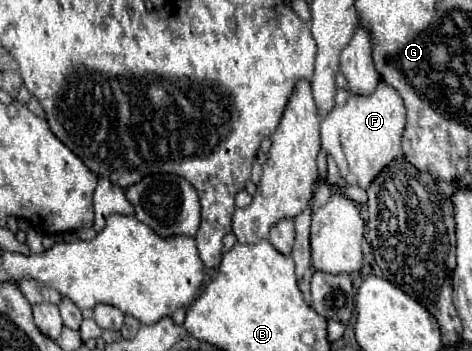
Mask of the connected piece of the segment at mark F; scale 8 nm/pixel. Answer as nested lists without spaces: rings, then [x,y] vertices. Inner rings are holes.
[[[380,78],[372,94],[350,94],[344,106],[336,106],[322,118],[322,148],[336,160],[348,184],[368,188],[384,164],[402,156],[402,132],[406,126],[406,106],[400,94]]]

